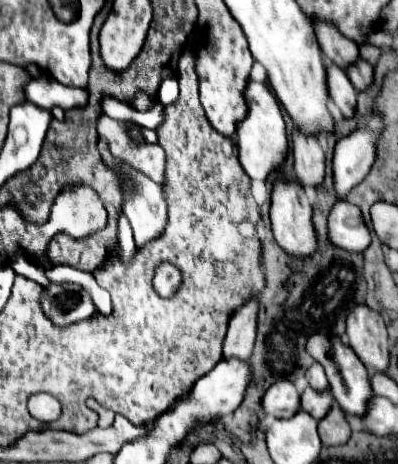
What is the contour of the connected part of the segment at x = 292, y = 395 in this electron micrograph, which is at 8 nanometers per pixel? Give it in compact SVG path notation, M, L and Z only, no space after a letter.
M278 380L264 392L262 410L274 418L292 418L300 410L300 392L292 382Z

